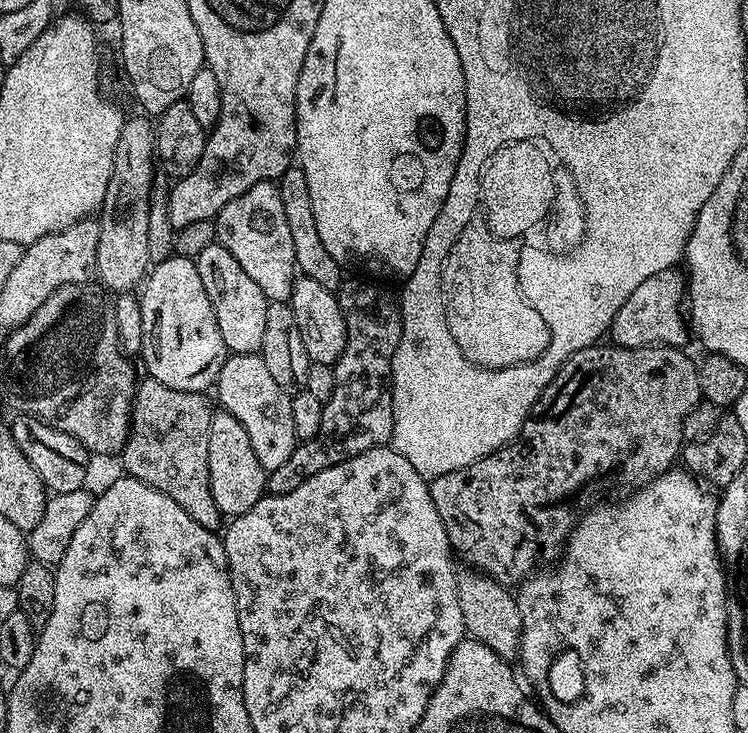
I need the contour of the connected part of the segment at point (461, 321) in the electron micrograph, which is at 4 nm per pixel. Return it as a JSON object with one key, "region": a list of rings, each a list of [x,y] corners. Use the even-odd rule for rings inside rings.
{"region":[[[473,222],[462,230],[448,255],[444,267],[444,290],[450,334],[454,334],[454,342],[458,342],[468,362],[480,368],[509,368],[528,364],[538,359],[550,342],[547,322],[524,297],[520,282],[520,250],[521,245],[515,239],[500,239],[488,231],[484,222]]]}

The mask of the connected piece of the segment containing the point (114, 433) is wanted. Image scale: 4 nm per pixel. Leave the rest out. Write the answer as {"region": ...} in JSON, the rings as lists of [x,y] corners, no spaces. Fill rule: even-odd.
{"region":[[[67,284],[59,288],[54,294],[50,294],[50,298],[46,298],[46,302],[42,302],[42,306],[38,306],[38,310],[34,310],[34,314],[30,314],[28,321],[22,326],[11,329],[11,331],[7,333],[7,336],[8,341],[4,344],[4,400],[10,407],[16,408],[12,410],[20,414],[36,416],[39,420],[46,421],[50,426],[54,426],[58,430],[62,430],[66,434],[78,438],[78,442],[82,442],[82,446],[93,457],[115,457],[121,452],[126,446],[128,431],[132,425],[132,403],[136,401],[138,379],[136,380],[136,372],[132,369],[131,362],[127,360],[129,357],[122,351],[118,326],[112,313],[112,304],[109,303],[109,301],[104,301],[103,298],[92,289],[92,286]]]}

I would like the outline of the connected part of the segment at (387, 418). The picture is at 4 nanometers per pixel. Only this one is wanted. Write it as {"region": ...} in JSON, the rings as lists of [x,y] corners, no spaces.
{"region":[[[341,279],[336,292],[336,301],[346,322],[346,346],[338,358],[332,373],[334,374],[334,394],[324,401],[322,410],[322,426],[318,426],[318,434],[314,438],[297,443],[295,450],[282,462],[282,466],[271,469],[266,476],[266,488],[271,495],[290,494],[290,490],[298,490],[314,474],[326,470],[330,466],[338,466],[338,462],[346,462],[358,454],[371,448],[387,445],[392,439],[394,430],[394,406],[392,405],[392,359],[398,350],[398,342],[402,338],[402,314],[397,297],[392,296],[384,288],[379,288],[371,279]]]}

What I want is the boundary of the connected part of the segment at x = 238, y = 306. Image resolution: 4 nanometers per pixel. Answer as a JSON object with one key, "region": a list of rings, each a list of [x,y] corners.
{"region":[[[220,243],[206,246],[202,254],[195,256],[198,274],[206,285],[206,294],[210,294],[210,302],[214,306],[214,318],[218,318],[218,330],[222,334],[222,342],[229,353],[237,356],[250,356],[259,353],[262,337],[266,334],[266,310],[269,301],[258,290],[258,285],[238,266],[238,258],[230,254]]]}

